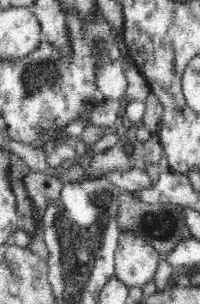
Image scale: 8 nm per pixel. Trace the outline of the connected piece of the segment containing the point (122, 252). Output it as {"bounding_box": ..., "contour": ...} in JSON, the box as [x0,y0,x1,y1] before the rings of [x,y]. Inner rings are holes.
{"bounding_box":[114,230,161,288],"contour":[[[130,230],[120,232],[114,248],[115,276],[128,288],[142,287],[154,278],[161,254]]]}

